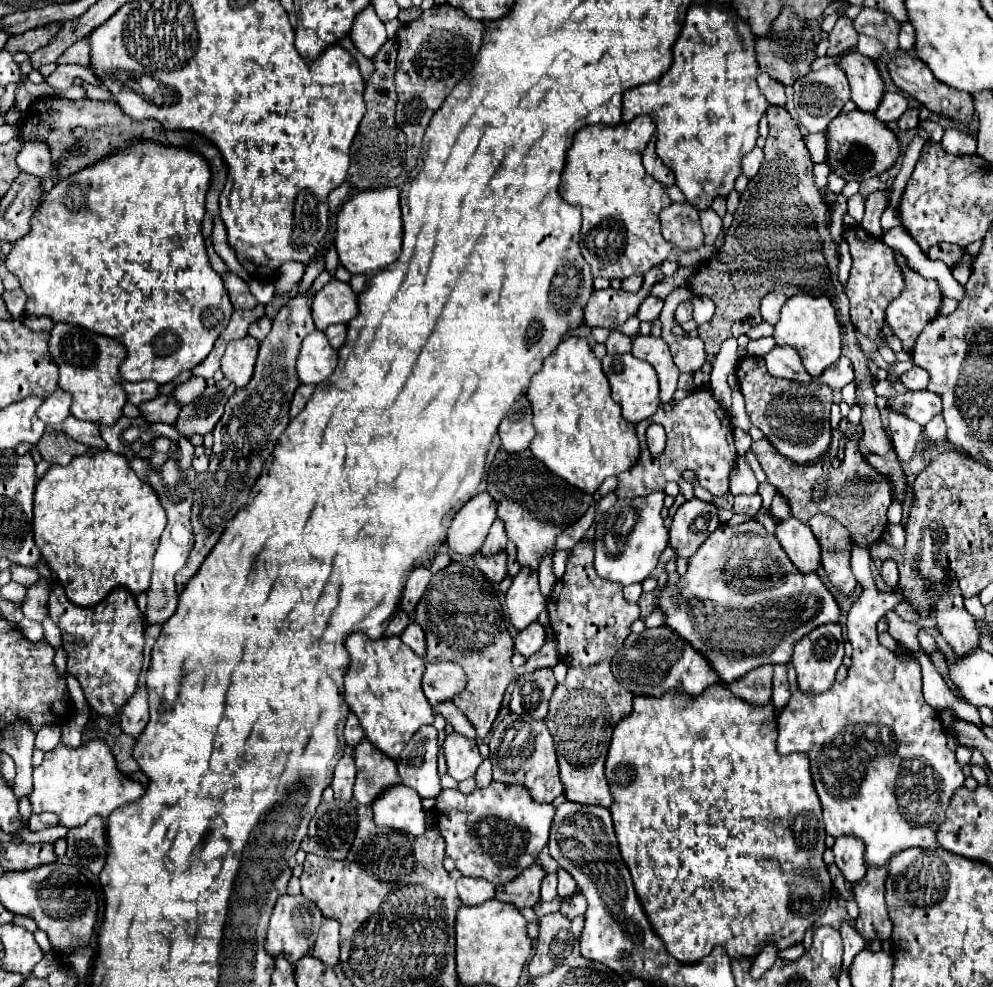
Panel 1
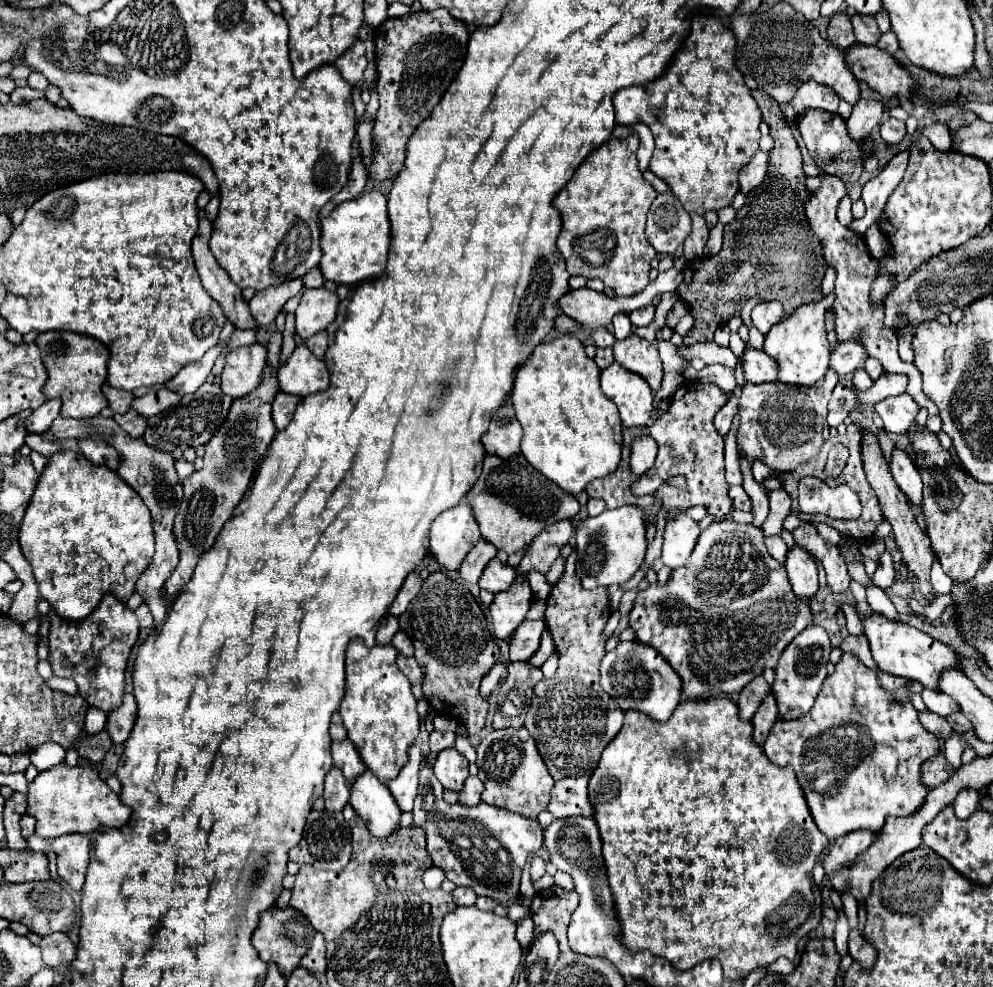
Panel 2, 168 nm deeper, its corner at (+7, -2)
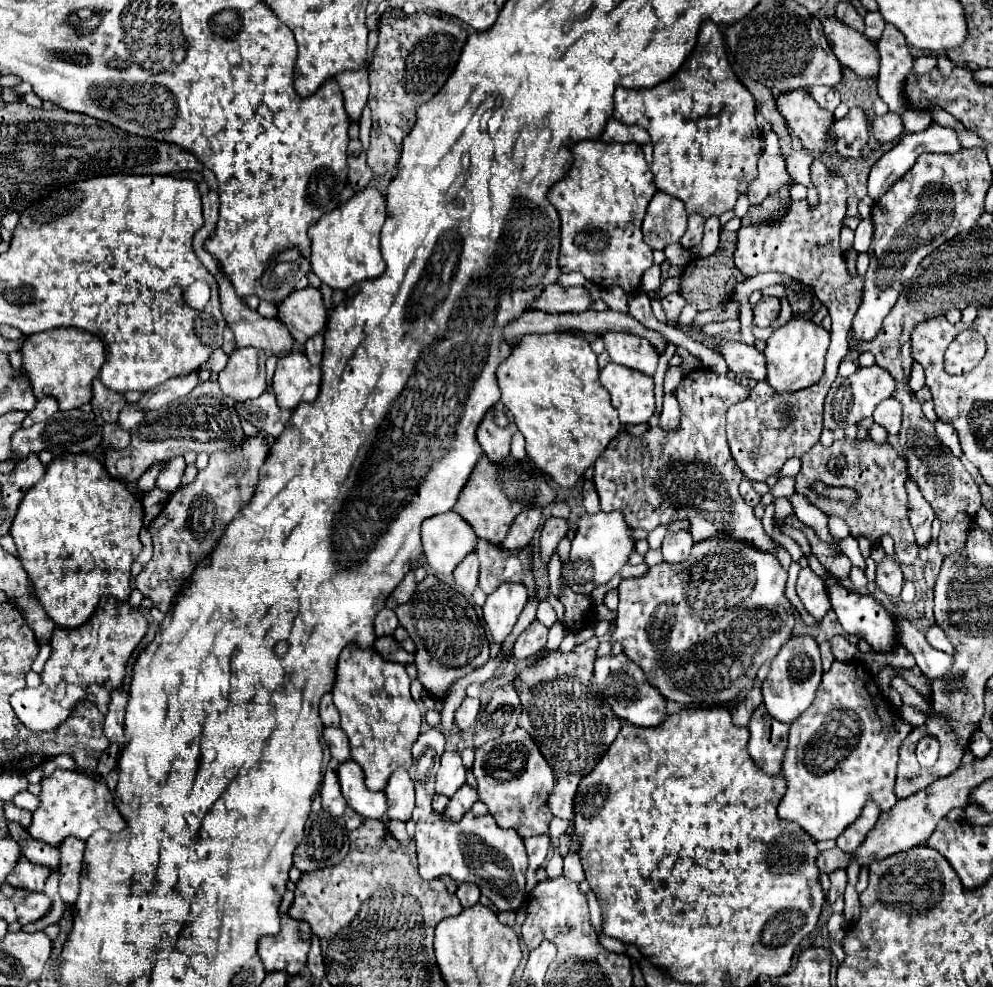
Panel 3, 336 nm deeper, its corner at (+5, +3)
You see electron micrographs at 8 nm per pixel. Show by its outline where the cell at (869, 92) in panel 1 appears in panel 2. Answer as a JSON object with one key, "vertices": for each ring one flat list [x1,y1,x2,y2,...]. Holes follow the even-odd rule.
{"vertices":[[779,2,769,12,757,16,733,16,731,30,737,38,737,68,755,78,759,88,779,104,791,102,799,84,809,78,829,84,851,106,859,102,861,88,851,68,847,68,841,48,823,40,819,30,787,2]]}

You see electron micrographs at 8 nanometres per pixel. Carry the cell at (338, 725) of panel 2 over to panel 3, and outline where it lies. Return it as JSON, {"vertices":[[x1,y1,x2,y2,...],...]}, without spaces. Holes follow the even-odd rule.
{"vertices":[[331,693,323,695,323,699,321,699,321,721,323,721,323,725,331,725,331,727,339,725,339,713,337,713,337,707,333,705]]}

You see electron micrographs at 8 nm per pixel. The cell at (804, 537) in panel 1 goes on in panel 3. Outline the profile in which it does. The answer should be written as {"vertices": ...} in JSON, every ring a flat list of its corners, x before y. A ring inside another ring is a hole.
{"vertices":[[809,567,801,569,801,573,799,573,797,595,803,603,803,607,807,609,807,613,813,615,815,619,823,619,831,611,831,603,827,599,825,585]]}

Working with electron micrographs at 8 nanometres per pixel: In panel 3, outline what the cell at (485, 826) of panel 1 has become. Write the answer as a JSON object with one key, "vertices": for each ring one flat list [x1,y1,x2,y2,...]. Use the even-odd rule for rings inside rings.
{"vertices":[[429,727,419,733,419,739,413,745,413,765,409,775,415,783,417,805,413,811,415,821,415,851,419,861,419,875,425,881,449,875,457,881,475,883,485,897,497,907,497,911,513,911,527,901,525,873,527,873,527,853,523,839,511,829,499,829,495,819,491,819,487,807,477,801,471,811,459,823,443,823,443,813,431,809,435,773,429,765,439,765,439,759,445,751,445,737,439,729]]}

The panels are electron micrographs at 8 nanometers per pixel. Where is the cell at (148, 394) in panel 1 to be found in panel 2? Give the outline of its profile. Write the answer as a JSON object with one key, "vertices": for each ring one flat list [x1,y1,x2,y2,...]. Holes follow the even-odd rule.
{"vertices":[[103,384,101,388,109,400,109,408,113,408,115,412,119,414,125,414,129,408,131,408,131,402,133,402,133,392,125,392,125,390,119,390,119,388,113,388,109,384]]}

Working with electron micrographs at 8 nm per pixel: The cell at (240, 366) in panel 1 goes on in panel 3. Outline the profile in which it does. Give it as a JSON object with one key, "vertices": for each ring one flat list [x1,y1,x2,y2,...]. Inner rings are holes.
{"vertices":[[253,347,235,349,225,369,219,373,217,381,221,391,235,401,259,397,267,389,265,359,265,351,255,351]]}

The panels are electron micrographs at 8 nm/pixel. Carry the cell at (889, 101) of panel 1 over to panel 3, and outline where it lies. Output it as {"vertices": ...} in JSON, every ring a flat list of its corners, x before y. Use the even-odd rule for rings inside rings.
{"vertices":[[853,107,847,117,833,121,829,137,835,139,835,151,839,157,859,157,861,147,869,139,869,123,863,109]]}

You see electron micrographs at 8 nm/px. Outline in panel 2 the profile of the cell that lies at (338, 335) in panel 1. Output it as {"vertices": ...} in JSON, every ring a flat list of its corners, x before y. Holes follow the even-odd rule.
{"vertices":[[323,330,323,332,317,332,315,336,311,336,305,344,309,346,309,350,317,356,317,358,323,358,323,354,325,354,325,350,327,350,327,332]]}

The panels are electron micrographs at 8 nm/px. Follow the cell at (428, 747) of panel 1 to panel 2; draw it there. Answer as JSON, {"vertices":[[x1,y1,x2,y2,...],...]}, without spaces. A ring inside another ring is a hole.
{"vertices":[[411,744,407,764,401,768,397,778,387,782,391,794,395,796,399,808,403,808,403,812,413,810,413,800,419,794,419,766,421,766,423,758,425,758,423,750,417,744]]}

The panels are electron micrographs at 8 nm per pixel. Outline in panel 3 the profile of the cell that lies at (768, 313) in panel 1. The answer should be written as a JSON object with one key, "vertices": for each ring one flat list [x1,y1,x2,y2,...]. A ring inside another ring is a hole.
{"vertices":[[761,297,761,301,753,307,753,323,757,327,769,327,781,311,781,301,777,297]]}

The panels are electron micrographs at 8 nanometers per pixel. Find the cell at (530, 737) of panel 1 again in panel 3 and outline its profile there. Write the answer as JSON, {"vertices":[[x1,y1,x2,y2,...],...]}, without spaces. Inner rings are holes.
{"vertices":[[515,729,479,747,475,751,473,775,479,783,479,801,487,805,501,829,515,829,523,839,533,835,549,835,553,815,547,807,547,799,555,777,525,729]]}

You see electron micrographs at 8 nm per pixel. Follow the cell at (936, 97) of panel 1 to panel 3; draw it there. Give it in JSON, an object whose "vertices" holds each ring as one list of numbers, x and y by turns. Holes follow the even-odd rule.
{"vertices":[[821,17,825,37,841,65,853,69,861,77,875,77,879,73,879,51,863,33,845,27,835,17]]}

